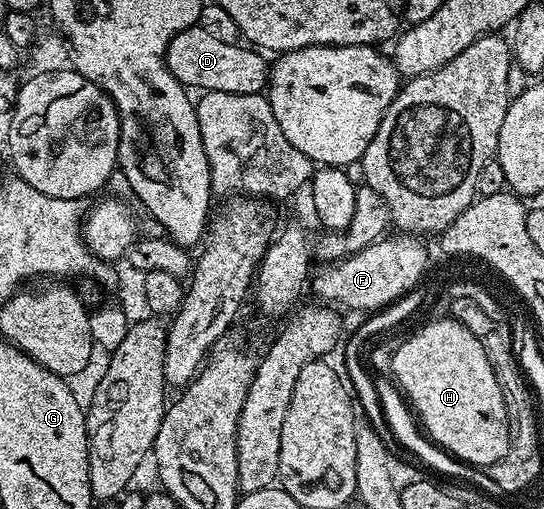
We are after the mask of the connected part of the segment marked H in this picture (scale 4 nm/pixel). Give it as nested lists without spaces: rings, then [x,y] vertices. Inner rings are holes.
[[[447,319],[432,320],[422,325],[409,340],[401,339],[393,355],[391,375],[414,409],[423,431],[439,447],[465,464],[487,466],[498,462],[508,452],[506,402],[502,402],[502,390],[486,358],[486,350],[482,350],[482,342],[478,342],[459,320]]]

